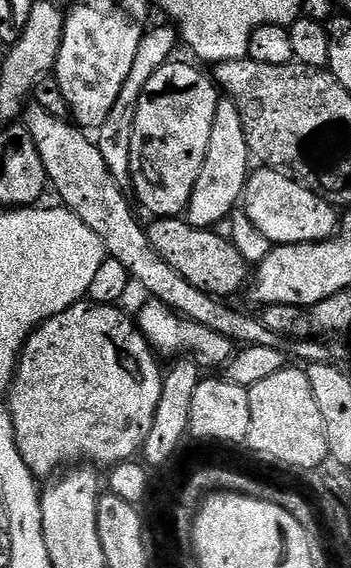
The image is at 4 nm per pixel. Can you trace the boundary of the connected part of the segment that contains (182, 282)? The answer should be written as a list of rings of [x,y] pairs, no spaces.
[[[22,114],[20,121],[25,125],[28,135],[32,135],[36,151],[40,151],[40,163],[44,163],[47,182],[58,192],[58,197],[62,200],[59,202],[98,236],[106,248],[106,256],[118,260],[127,269],[131,282],[137,288],[139,285],[144,292],[150,293],[146,295],[164,303],[179,317],[200,323],[200,327],[208,327],[239,346],[259,345],[281,350],[287,348],[287,338],[276,330],[269,329],[265,320],[257,321],[252,314],[241,313],[225,300],[192,287],[184,275],[176,275],[176,271],[172,271],[172,267],[168,267],[168,263],[156,255],[143,222],[134,218],[135,206],[128,193],[126,198],[126,193],[122,190],[125,188],[115,179],[112,171],[108,171],[108,163],[104,163],[97,144],[91,138],[89,141],[86,138],[89,136],[73,120],[52,115],[50,121],[38,121],[38,117]]]

